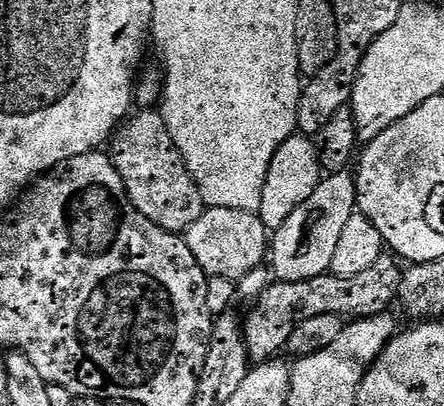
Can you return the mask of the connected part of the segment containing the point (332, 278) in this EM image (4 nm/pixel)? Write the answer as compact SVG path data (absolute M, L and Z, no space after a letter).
M384 253L369 269L348 279L328 273L309 281L275 281L272 282L272 287L264 286L259 298L250 304L251 312L247 319L245 315L242 320L248 360L255 365L274 360L278 356L275 354L286 348L293 329L303 319L318 315L337 315L361 320L386 312L391 307L390 303L396 302L399 294L401 267L398 265L400 266L390 254Z

